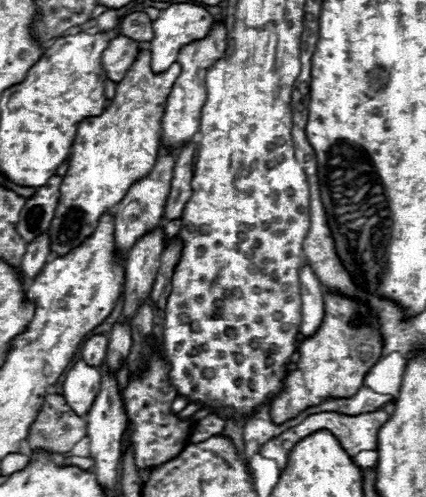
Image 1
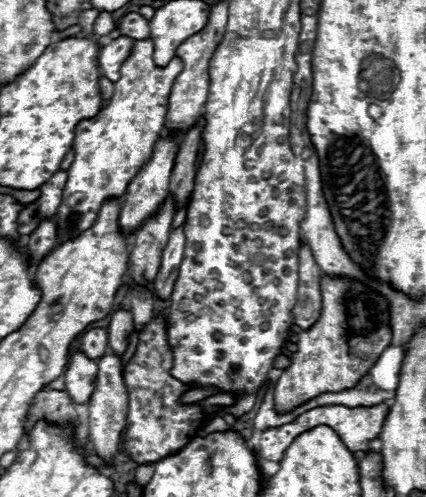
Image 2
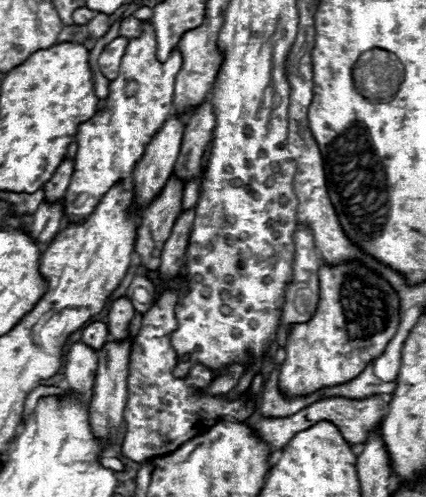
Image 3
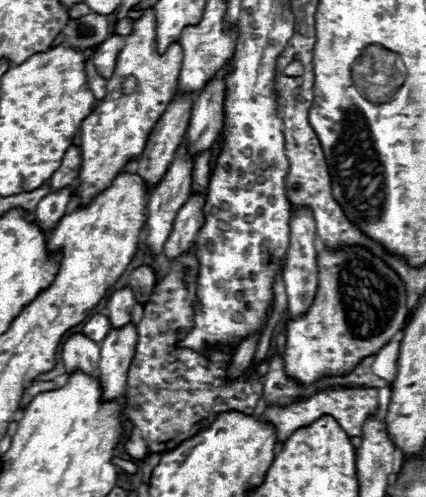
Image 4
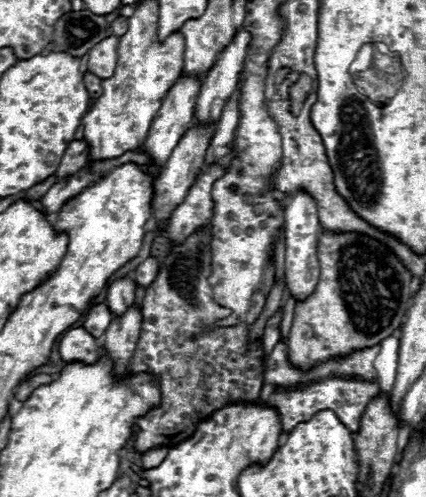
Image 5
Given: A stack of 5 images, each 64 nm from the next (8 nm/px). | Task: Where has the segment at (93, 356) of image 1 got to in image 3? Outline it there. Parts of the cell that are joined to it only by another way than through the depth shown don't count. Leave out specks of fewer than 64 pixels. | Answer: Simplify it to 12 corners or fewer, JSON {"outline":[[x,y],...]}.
{"outline":[[92,322],[82,330],[82,340],[100,350],[108,340],[108,326]]}

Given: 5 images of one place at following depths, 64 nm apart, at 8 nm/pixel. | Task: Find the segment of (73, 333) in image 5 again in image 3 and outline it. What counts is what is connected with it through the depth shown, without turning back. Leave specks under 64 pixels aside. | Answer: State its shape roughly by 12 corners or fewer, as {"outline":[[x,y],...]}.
{"outline":[[70,344],[64,376],[70,390],[94,386],[98,354],[88,344]]}

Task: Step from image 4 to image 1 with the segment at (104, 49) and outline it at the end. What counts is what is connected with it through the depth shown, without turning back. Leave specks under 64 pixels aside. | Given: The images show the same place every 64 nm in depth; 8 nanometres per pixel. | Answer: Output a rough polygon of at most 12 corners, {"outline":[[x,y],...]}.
{"outline":[[126,36],[102,52],[106,78],[120,82],[140,44]]}

